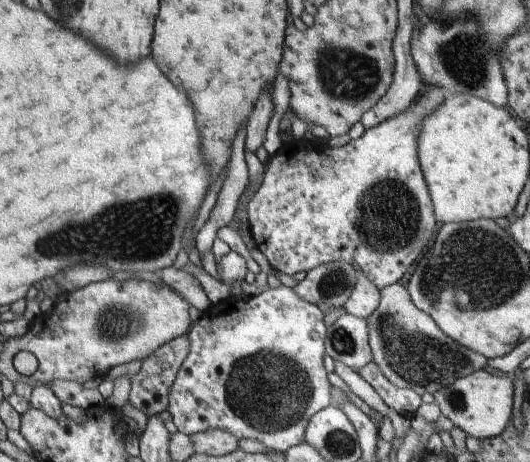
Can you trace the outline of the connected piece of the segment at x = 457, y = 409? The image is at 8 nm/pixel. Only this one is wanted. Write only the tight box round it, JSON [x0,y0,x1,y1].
[435,370,514,440]

